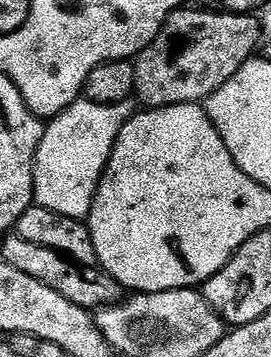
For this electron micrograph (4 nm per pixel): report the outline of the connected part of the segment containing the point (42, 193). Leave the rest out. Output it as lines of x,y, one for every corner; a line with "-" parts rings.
77,100
51,119
45,125
44,135
38,144
36,164
32,167
35,205
50,212
58,212
58,216
87,219
100,177
114,152
118,132
122,132
137,110
137,103
132,100
118,104
94,104

